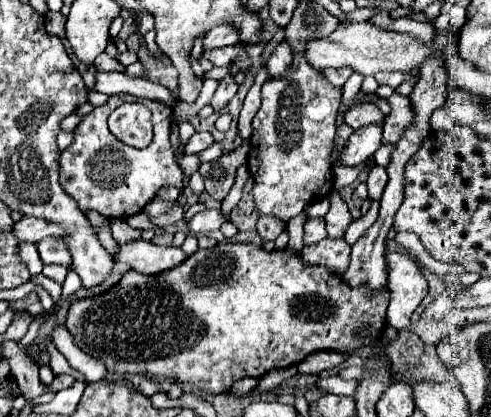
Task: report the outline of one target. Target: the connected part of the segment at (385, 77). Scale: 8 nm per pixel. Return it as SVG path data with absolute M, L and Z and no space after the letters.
M378 72L374 78L378 84L388 84L392 88L398 88L404 80L404 74L402 72Z

